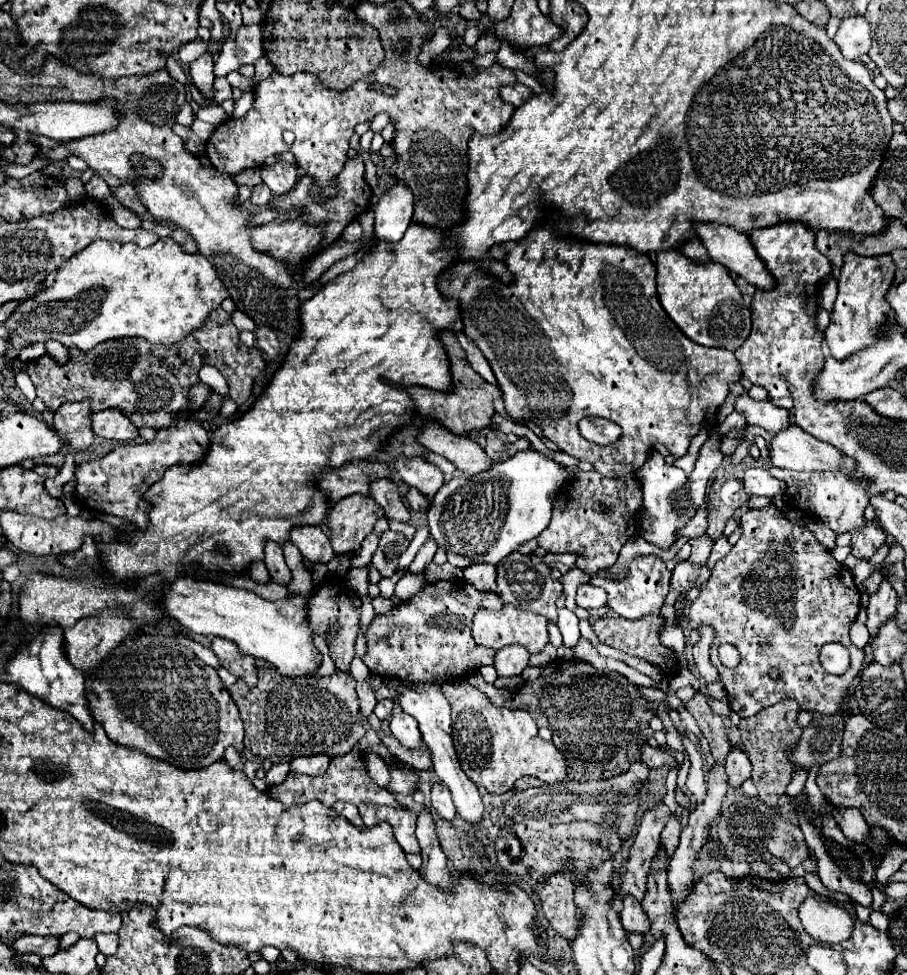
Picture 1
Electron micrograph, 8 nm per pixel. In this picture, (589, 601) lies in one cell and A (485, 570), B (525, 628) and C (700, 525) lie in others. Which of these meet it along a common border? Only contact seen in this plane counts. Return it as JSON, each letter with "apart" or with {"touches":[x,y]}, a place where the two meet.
{"A":"apart","B":"apart","C":"apart"}

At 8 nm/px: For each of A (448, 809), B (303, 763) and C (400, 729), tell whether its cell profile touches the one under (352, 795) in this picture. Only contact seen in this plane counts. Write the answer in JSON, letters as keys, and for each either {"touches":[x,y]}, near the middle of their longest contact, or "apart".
{"A":"apart","B":{"touches":[310,774]},"C":"apart"}

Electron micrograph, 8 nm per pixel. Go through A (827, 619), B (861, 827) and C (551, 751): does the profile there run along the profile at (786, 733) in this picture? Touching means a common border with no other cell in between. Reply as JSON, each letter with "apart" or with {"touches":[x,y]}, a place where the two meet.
{"A":{"touches":[774,704]},"B":"apart","C":"apart"}

